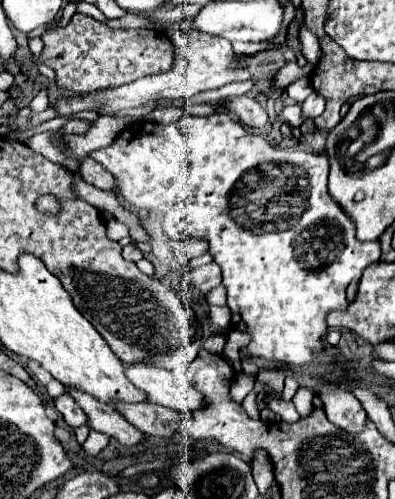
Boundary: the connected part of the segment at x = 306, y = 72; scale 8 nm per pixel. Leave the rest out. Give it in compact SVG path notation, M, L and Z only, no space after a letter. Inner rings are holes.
M288 61L286 63L286 67L282 67L280 71L278 71L278 75L276 75L276 87L288 87L292 81L296 81L296 79L302 79L302 77L310 77L310 73L314 71L314 65L306 65L306 67L300 67L298 63L292 63L292 61Z

